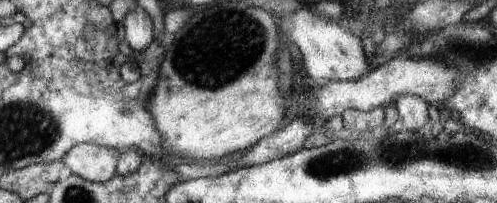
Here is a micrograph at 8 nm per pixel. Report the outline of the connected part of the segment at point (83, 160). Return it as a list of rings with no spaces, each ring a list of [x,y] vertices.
[[[80,143],[63,157],[65,165],[86,181],[104,183],[117,174],[118,150]]]

